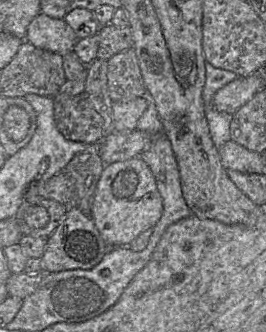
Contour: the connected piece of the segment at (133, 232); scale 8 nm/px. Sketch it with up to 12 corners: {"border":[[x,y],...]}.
{"border":[[140,157],[106,165],[90,217],[126,247],[161,218]]}

